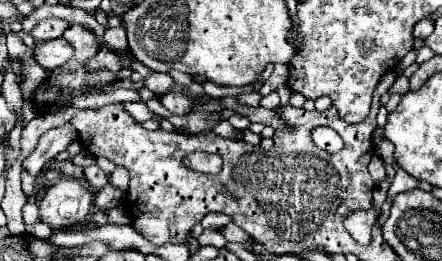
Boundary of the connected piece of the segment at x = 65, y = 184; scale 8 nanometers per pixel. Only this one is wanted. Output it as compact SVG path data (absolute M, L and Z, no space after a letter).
M63 177L51 185L39 201L41 221L53 229L63 229L73 223L83 223L93 209L93 191L75 177Z

